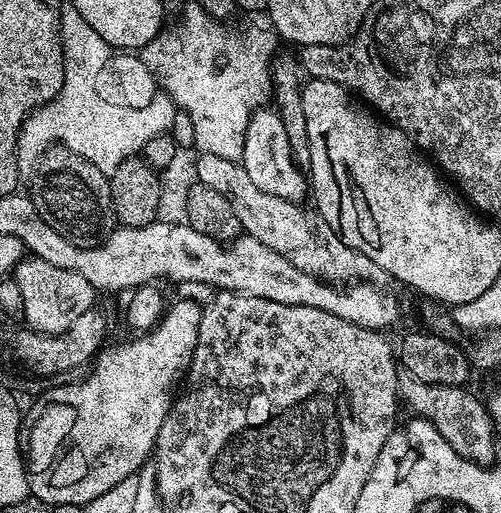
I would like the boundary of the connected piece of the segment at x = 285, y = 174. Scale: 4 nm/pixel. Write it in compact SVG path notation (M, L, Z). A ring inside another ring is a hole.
M258 109L251 115L248 127L244 131L244 149L241 158L245 173L249 173L253 185L261 193L273 193L290 203L302 204L309 195L309 179L295 163L289 145L289 135L281 122L279 112L274 109Z

